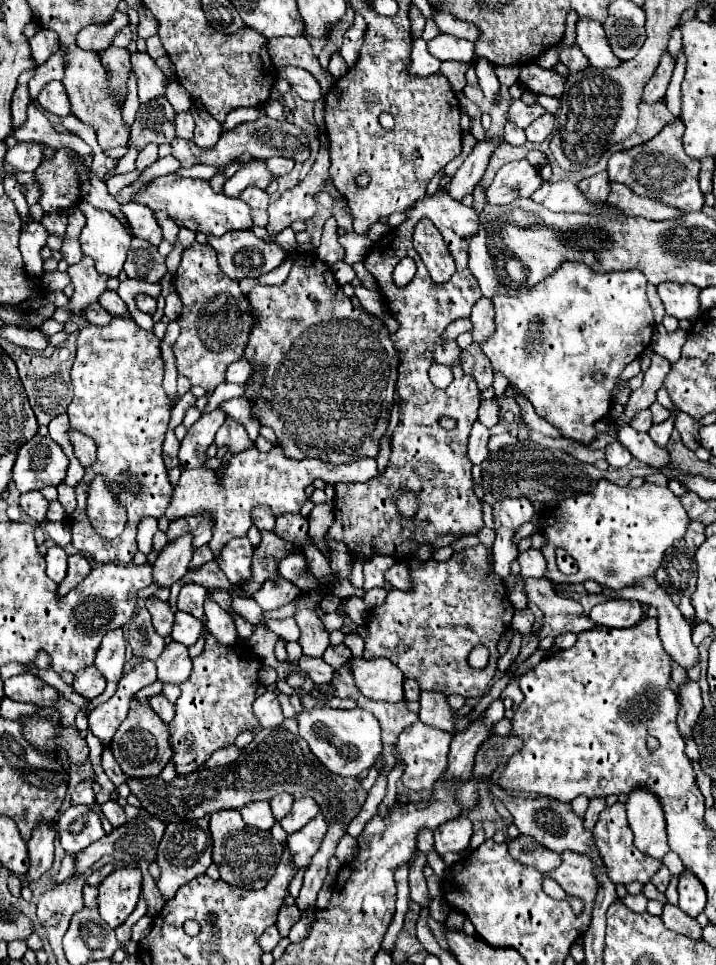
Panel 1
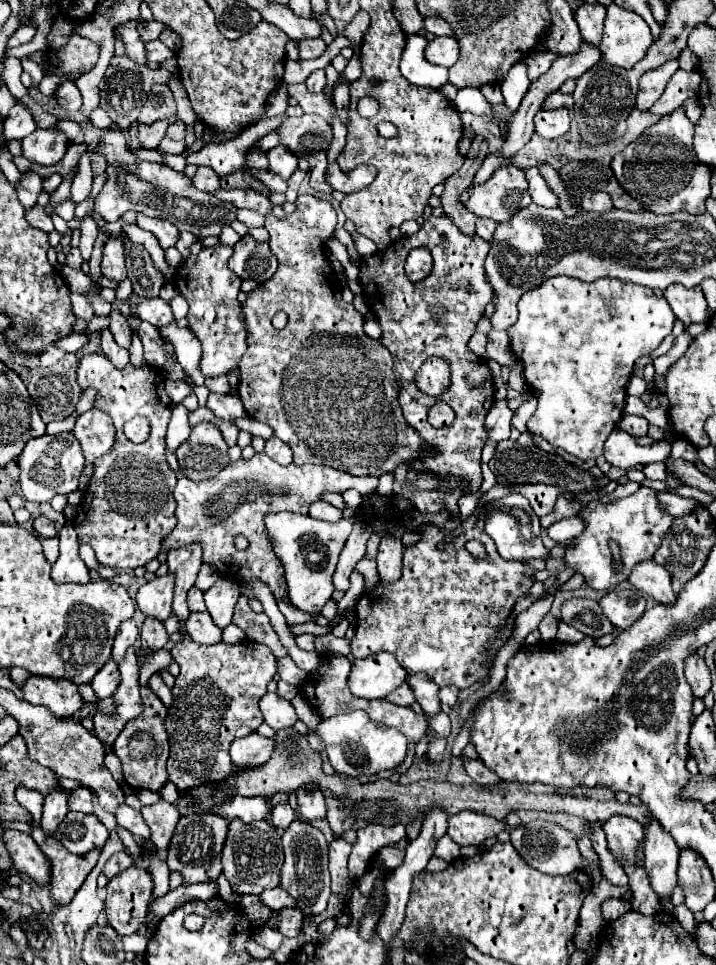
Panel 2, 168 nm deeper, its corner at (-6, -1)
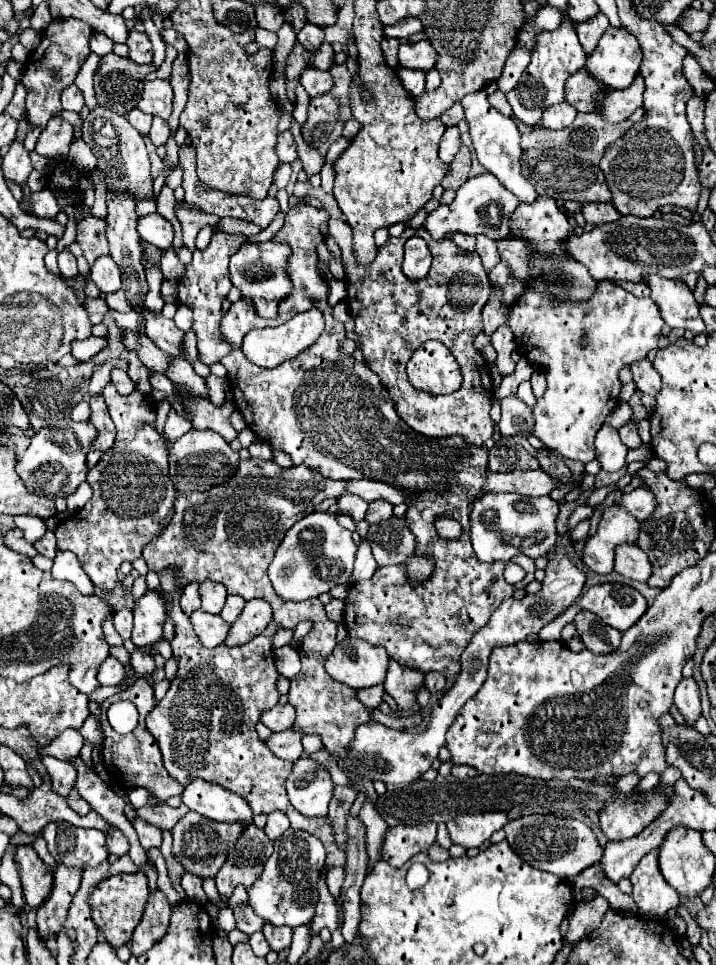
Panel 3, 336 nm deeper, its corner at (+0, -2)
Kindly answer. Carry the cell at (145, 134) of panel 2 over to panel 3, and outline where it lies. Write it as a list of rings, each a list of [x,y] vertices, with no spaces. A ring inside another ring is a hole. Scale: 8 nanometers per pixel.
[[[132,109],[126,119],[130,121],[130,125],[140,133],[140,135],[148,135],[150,133],[150,123],[152,123],[152,117],[142,113],[140,109]]]

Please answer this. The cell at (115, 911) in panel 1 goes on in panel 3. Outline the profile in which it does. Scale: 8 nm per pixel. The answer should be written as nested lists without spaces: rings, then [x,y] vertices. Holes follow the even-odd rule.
[[[118,873],[112,875],[104,881],[100,881],[92,895],[90,895],[90,905],[92,905],[92,917],[94,923],[98,925],[98,929],[104,931],[106,941],[118,949],[120,945],[126,945],[132,939],[132,933],[136,929],[136,925],[142,919],[142,911],[144,911],[144,903],[150,895],[150,889],[146,885],[146,877],[142,873]]]

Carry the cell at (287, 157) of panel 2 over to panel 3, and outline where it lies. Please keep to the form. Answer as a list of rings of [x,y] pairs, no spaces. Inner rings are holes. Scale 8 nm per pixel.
[[[284,131],[278,135],[278,143],[276,143],[276,151],[278,151],[278,159],[280,163],[294,163],[296,155],[296,145],[294,139],[290,135],[290,131]]]

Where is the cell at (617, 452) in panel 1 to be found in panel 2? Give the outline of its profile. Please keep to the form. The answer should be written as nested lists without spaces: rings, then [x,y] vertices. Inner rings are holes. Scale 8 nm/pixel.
[[[614,428],[604,444],[604,458],[616,468],[630,470],[634,466],[662,462],[664,458],[670,456],[670,446],[672,442],[668,438],[666,438],[666,446],[658,442],[650,446],[640,446],[636,438],[632,438],[628,432]]]

